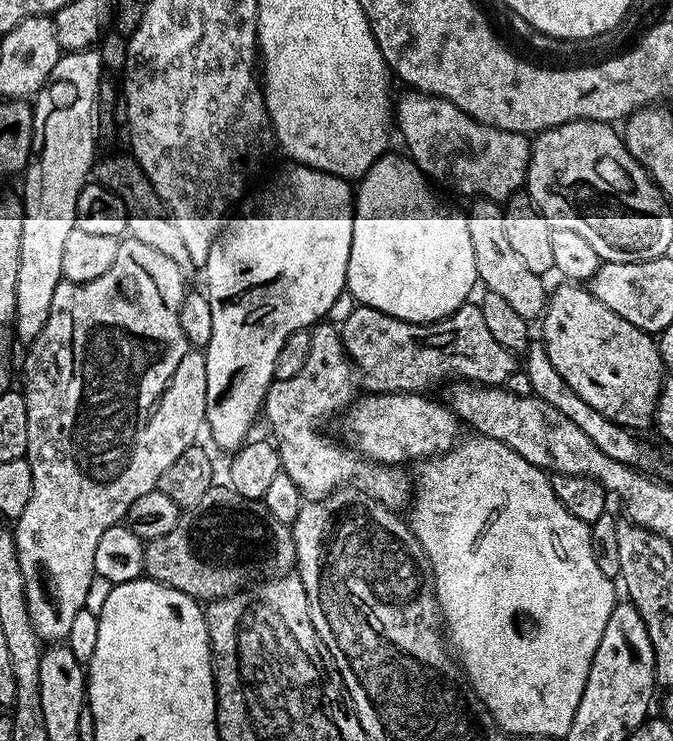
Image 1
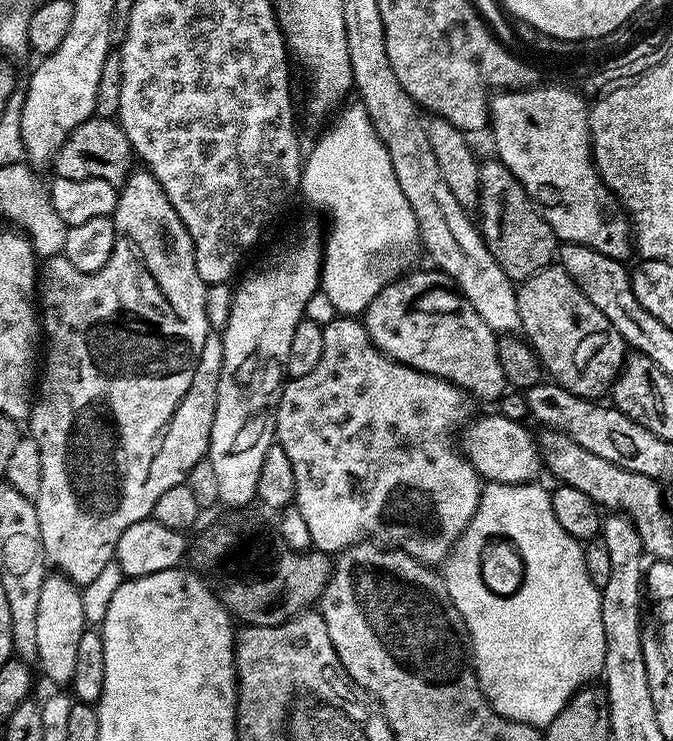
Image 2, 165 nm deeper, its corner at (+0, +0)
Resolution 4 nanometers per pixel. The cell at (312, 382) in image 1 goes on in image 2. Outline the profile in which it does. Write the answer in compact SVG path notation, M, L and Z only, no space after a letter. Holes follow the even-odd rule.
M343 314L337 315L335 320L323 325L321 332L324 333L320 336L320 357L317 358L316 365L309 372L304 372L293 380L291 377L285 383L284 389L280 391L274 437L275 443L280 444L282 450L286 450L290 458L290 466L294 466L294 490L296 491L294 506L302 510L302 519L310 529L312 548L317 552L339 554L352 544L361 543L367 538L381 546L399 548L401 552L410 554L410 558L423 564L443 565L448 558L448 553L456 545L456 539L464 533L470 518L478 510L482 491L482 477L476 473L472 463L464 457L463 452L454 443L458 430L463 429L473 415L473 397L442 378L414 370L410 366L398 363L397 360L390 359L386 353L378 351L359 319Z

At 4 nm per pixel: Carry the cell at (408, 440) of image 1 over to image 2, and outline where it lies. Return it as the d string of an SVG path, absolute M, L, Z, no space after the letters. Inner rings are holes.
M499 414L491 415L477 415L464 425L458 436L460 451L485 481L494 484L526 484L535 481L539 477L536 475L542 472L537 437L531 436L521 422L510 422L510 418L502 418Z

